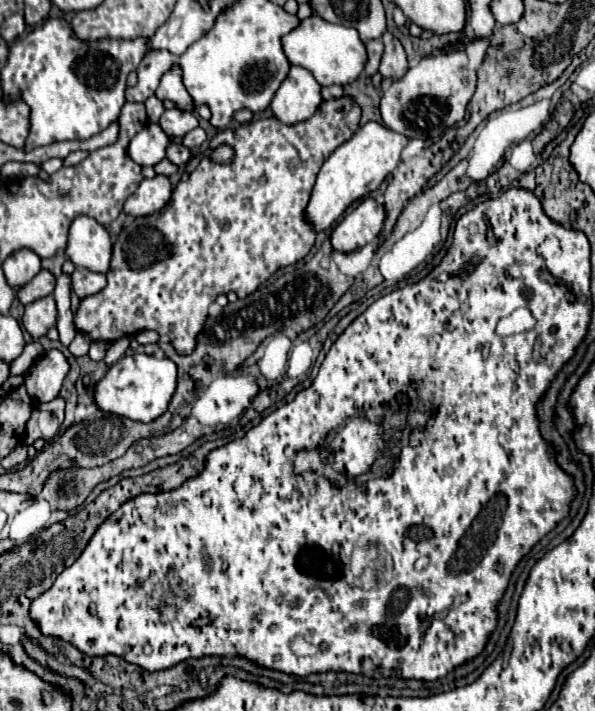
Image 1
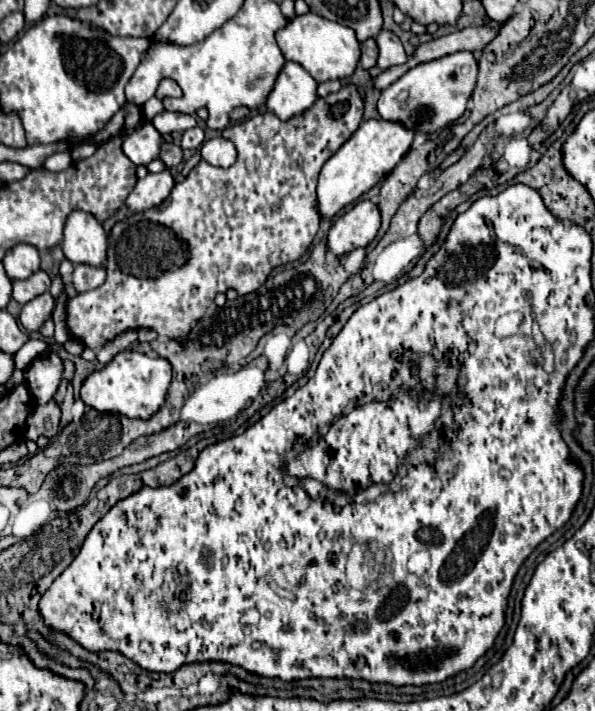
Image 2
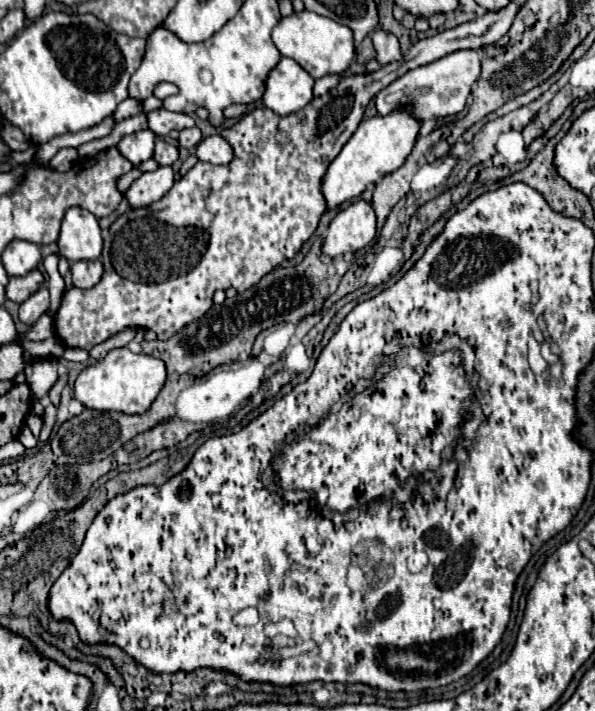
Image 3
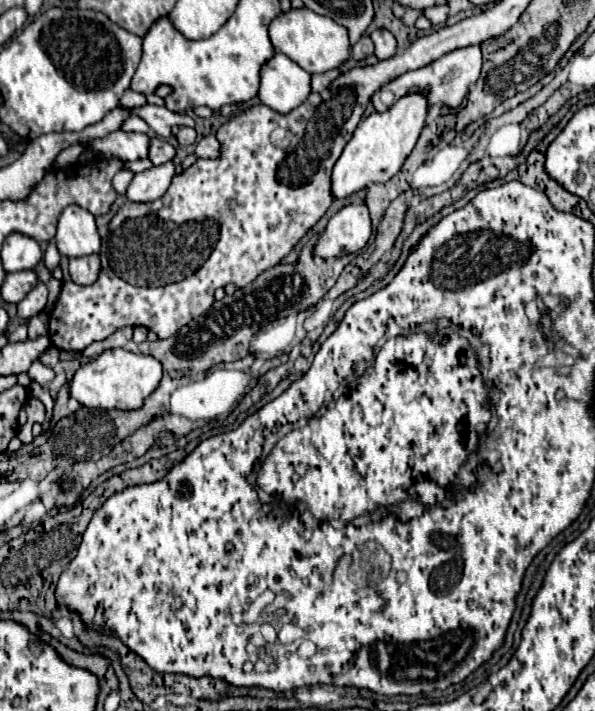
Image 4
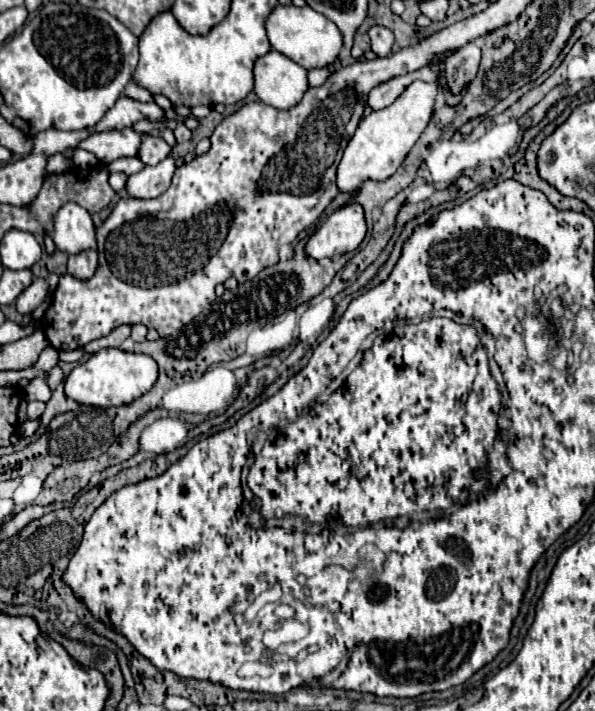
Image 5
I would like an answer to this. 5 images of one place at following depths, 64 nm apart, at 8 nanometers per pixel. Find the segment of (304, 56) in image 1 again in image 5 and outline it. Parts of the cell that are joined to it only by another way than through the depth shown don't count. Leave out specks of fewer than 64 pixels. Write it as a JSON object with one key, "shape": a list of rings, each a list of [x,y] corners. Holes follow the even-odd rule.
{"shape":[[[278,4],[268,14],[266,34],[268,34],[268,40],[274,50],[292,58],[294,62],[298,62],[306,70],[324,68],[324,66],[332,64],[338,58],[338,52],[342,48],[342,34],[338,30],[338,26],[332,20],[328,20],[324,14],[312,10],[310,6],[296,8],[292,4],[290,6]]]}

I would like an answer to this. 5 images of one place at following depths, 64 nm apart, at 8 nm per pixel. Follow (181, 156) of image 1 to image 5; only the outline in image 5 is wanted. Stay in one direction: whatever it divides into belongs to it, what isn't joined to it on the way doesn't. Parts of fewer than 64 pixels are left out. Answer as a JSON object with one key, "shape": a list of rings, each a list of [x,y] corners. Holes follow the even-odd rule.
{"shape":[[[146,134],[146,136],[142,138],[138,158],[140,158],[144,164],[158,164],[158,162],[164,160],[170,152],[172,152],[172,148],[164,142],[164,138]]]}

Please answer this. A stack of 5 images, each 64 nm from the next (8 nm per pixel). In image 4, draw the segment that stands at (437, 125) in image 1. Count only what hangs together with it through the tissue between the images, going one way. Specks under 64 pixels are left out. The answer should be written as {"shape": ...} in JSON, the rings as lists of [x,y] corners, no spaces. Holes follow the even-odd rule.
{"shape":[[[476,44],[476,46],[468,46],[468,48],[458,48],[458,50],[452,50],[452,52],[444,54],[442,58],[434,60],[432,64],[428,64],[428,66],[424,66],[424,68],[406,72],[406,74],[398,76],[396,80],[384,84],[378,92],[374,92],[372,104],[374,104],[374,108],[376,108],[378,112],[384,112],[384,110],[388,110],[398,98],[402,98],[404,94],[408,94],[408,92],[418,92],[418,90],[428,90],[428,104],[444,102],[444,104],[456,108],[456,106],[462,104],[462,98],[466,96],[468,86],[478,80],[480,68],[482,68],[482,54],[480,54],[480,46],[478,46],[478,44]]]}

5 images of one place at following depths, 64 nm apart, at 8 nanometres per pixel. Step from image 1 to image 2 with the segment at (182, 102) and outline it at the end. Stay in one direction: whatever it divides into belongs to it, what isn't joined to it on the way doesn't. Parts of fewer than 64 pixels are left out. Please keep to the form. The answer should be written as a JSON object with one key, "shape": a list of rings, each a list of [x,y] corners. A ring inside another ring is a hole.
{"shape":[[[162,80],[160,82],[160,86],[158,86],[158,90],[156,90],[156,98],[166,98],[166,96],[182,96],[182,90],[180,90],[180,86],[174,82],[174,80]]]}

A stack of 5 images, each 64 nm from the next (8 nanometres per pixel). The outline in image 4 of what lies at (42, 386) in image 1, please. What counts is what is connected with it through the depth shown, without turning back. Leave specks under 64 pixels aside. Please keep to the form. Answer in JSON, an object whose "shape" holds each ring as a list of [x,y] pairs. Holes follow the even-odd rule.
{"shape":[[[38,360],[30,366],[28,374],[30,374],[32,380],[36,380],[36,382],[42,384],[42,386],[48,386],[48,384],[52,382],[52,378],[54,378],[54,370],[52,370],[52,368],[46,368],[46,366],[44,366],[42,362],[38,362]]]}

